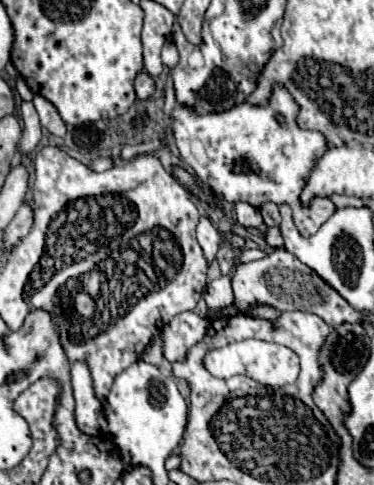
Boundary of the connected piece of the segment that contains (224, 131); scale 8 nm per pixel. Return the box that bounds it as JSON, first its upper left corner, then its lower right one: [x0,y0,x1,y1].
[171,86,335,236]

